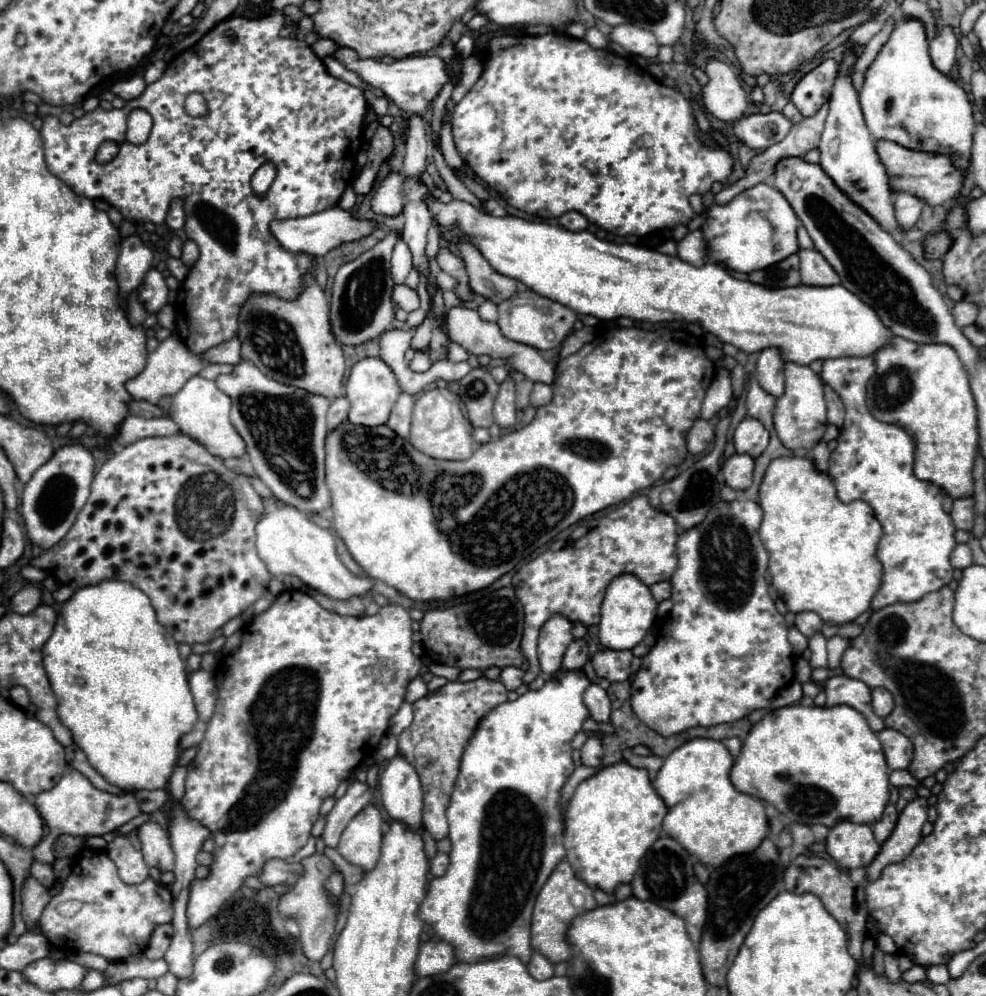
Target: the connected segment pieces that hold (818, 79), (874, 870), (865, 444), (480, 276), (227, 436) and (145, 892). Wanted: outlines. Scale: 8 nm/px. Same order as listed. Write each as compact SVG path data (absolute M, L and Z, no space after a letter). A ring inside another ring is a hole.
M828 58L796 84L792 92L792 102L802 112L802 116L814 116L820 110L820 106L830 96L836 76L838 76L838 66L832 58Z
M916 798L906 804L906 808L900 812L892 836L882 844L882 850L878 852L874 862L866 868L868 880L876 880L884 866L904 860L914 850L914 846L922 840L922 826L928 820L926 808L928 802L924 798Z
M872 356L826 360L820 372L844 400L848 426L840 430L838 446L830 456L828 476L832 478L842 502L862 500L872 506L874 516L884 528L878 544L878 560L884 566L882 588L872 600L872 610L896 602L916 602L928 592L950 584L950 552L956 546L952 518L942 508L940 488L932 482L918 480L912 472L914 442L906 430L894 424L878 422L866 408L866 382L874 372Z
M460 240L458 248L462 252L462 260L470 276L470 288L474 290L476 296L500 304L516 294L516 280L492 270L490 264L484 260L484 256L470 242Z
M202 376L190 378L182 390L178 390L172 396L164 396L158 406L172 418L180 428L184 428L184 434L198 440L202 446L208 448L218 458L240 458L246 454L244 440L240 440L240 434L232 428L232 422L228 418L230 414L230 400L224 396L224 392L218 390L218 386L212 380L206 380Z
M86 848L78 856L82 858L78 858L72 864L70 876L64 880L62 890L56 896L52 896L52 900L40 916L42 934L58 950L90 952L104 956L110 962L140 954L146 948L154 928L172 920L170 890L164 884L154 882L152 878L136 886L124 884L118 878L114 862L104 850L92 852ZM66 900L76 900L82 904L74 916L60 916L56 912L56 906Z

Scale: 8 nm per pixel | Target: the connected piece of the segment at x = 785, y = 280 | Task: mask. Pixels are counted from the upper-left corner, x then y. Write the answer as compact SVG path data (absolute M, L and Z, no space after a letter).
M792 254L786 260L748 274L748 280L754 284L760 284L764 288L788 288L788 286L798 286L800 284L800 262L798 256Z

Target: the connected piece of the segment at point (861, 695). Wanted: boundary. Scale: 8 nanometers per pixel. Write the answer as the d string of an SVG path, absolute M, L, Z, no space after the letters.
M834 676L826 680L824 692L826 692L826 706L838 706L838 704L852 706L868 720L874 732L880 732L884 728L884 720L872 712L870 688L864 682L848 676Z

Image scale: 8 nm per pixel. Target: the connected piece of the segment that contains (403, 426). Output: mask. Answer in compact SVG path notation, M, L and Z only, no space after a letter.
M406 392L400 394L396 406L392 408L392 414L386 422L388 428L392 428L398 436L408 438L410 432L410 416L412 416L412 406L414 406L414 396L408 396Z

